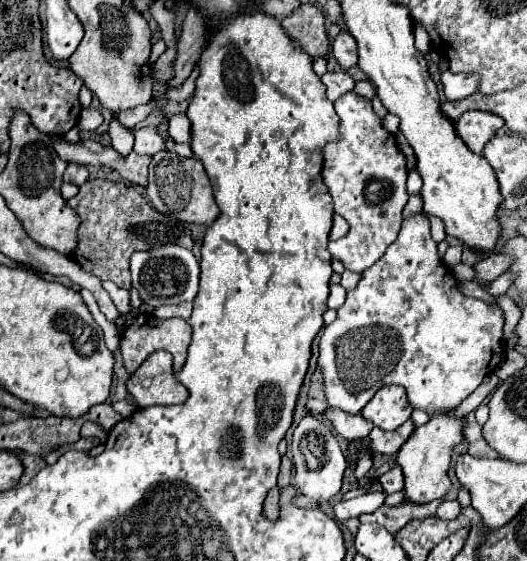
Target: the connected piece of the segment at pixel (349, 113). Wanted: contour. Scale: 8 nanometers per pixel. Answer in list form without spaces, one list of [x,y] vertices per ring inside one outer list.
[[[347,91],[335,101],[335,111],[341,119],[339,139],[327,143],[325,149],[323,149],[321,177],[323,177],[323,183],[327,185],[327,189],[333,197],[335,213],[339,213],[349,223],[349,233],[343,239],[329,241],[329,253],[335,259],[339,259],[345,265],[345,269],[361,273],[367,267],[371,267],[375,261],[379,261],[383,257],[383,253],[387,251],[387,247],[399,235],[399,229],[401,229],[401,223],[403,223],[401,211],[403,211],[403,207],[409,199],[407,191],[405,191],[407,167],[405,167],[405,155],[397,147],[395,137],[383,127],[381,117],[375,115],[375,111],[371,107],[371,99],[361,97],[355,91]]]

